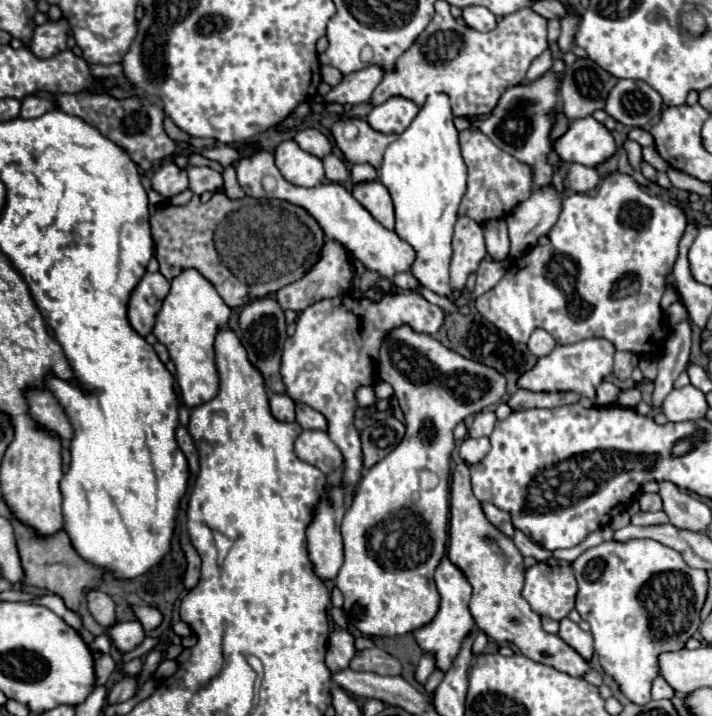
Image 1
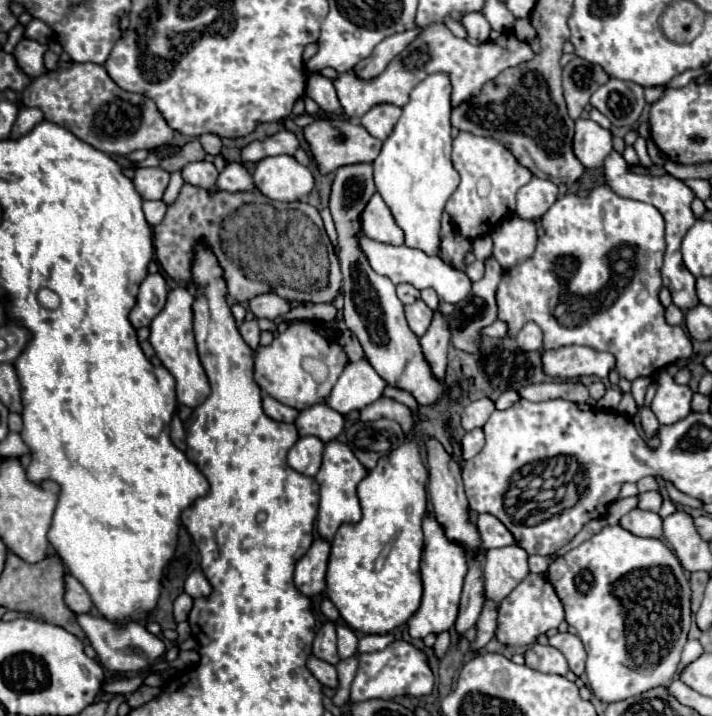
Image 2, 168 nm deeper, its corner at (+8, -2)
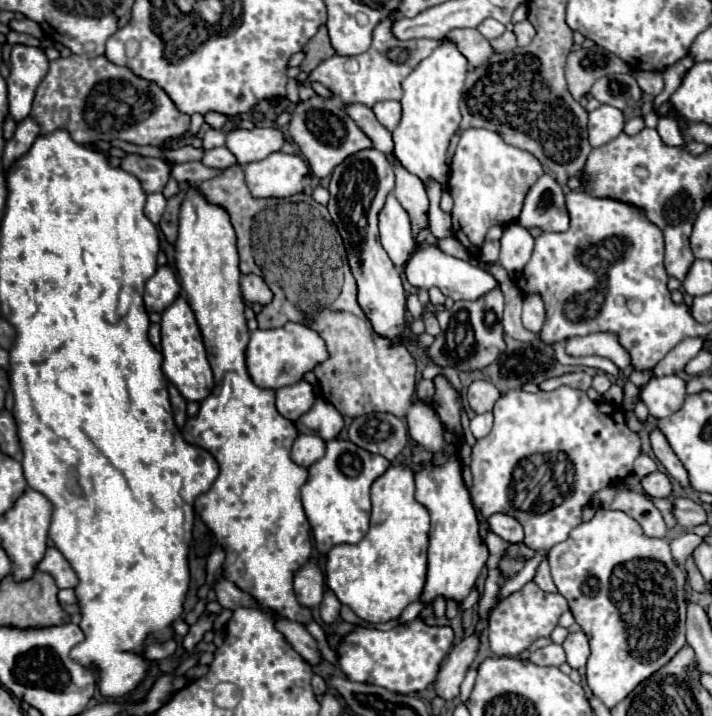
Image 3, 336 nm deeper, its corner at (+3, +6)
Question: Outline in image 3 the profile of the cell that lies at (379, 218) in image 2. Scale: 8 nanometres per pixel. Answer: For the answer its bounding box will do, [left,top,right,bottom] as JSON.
[378,191,416,267]

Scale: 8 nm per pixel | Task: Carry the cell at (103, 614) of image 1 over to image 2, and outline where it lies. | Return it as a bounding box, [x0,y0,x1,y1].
[65,573,93,613]

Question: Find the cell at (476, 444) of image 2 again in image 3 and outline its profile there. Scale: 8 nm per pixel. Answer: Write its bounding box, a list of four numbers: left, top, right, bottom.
[470,413,492,439]

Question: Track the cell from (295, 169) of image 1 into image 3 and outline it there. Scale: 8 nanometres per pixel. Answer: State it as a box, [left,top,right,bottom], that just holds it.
[244,151,312,197]

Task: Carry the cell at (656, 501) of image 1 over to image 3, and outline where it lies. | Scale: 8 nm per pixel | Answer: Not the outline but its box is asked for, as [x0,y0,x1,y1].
[642,471,672,497]

